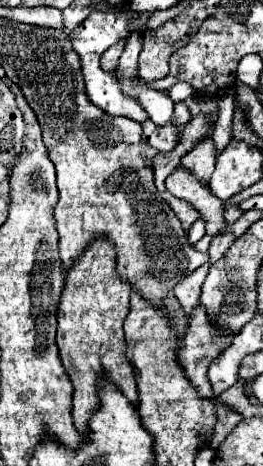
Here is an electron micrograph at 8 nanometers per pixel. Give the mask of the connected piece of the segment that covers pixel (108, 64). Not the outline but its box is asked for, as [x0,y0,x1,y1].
[101,43,123,73]

